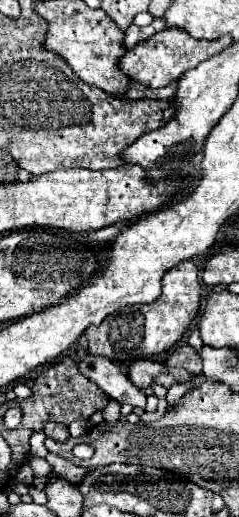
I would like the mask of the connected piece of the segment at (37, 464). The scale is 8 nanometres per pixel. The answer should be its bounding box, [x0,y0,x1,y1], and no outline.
[29,456,53,476]

